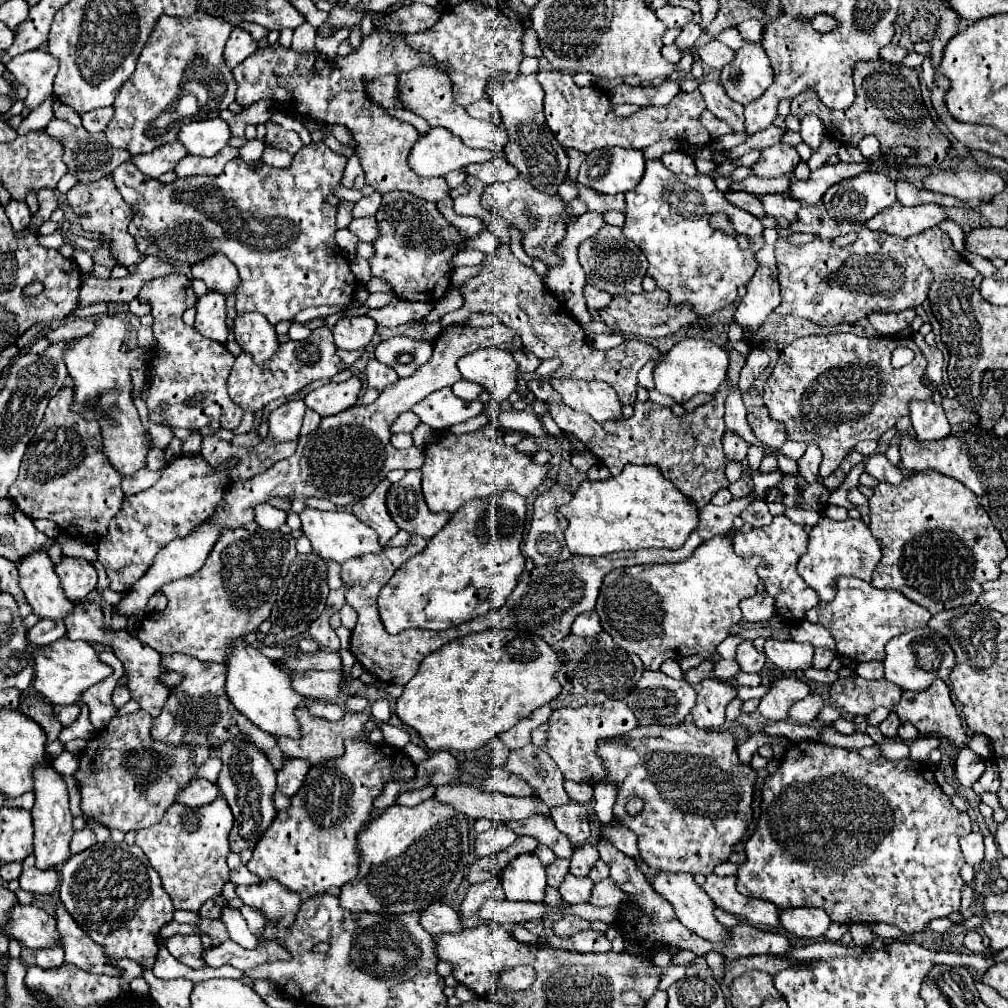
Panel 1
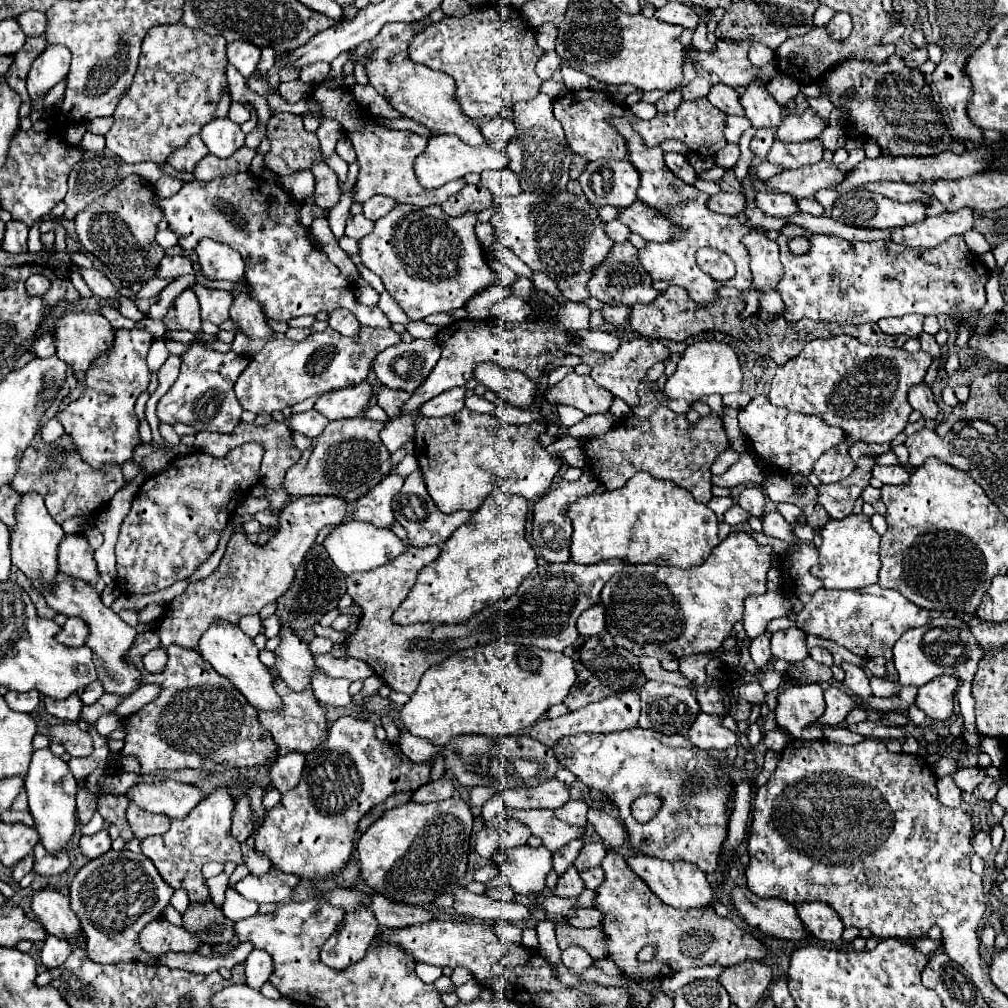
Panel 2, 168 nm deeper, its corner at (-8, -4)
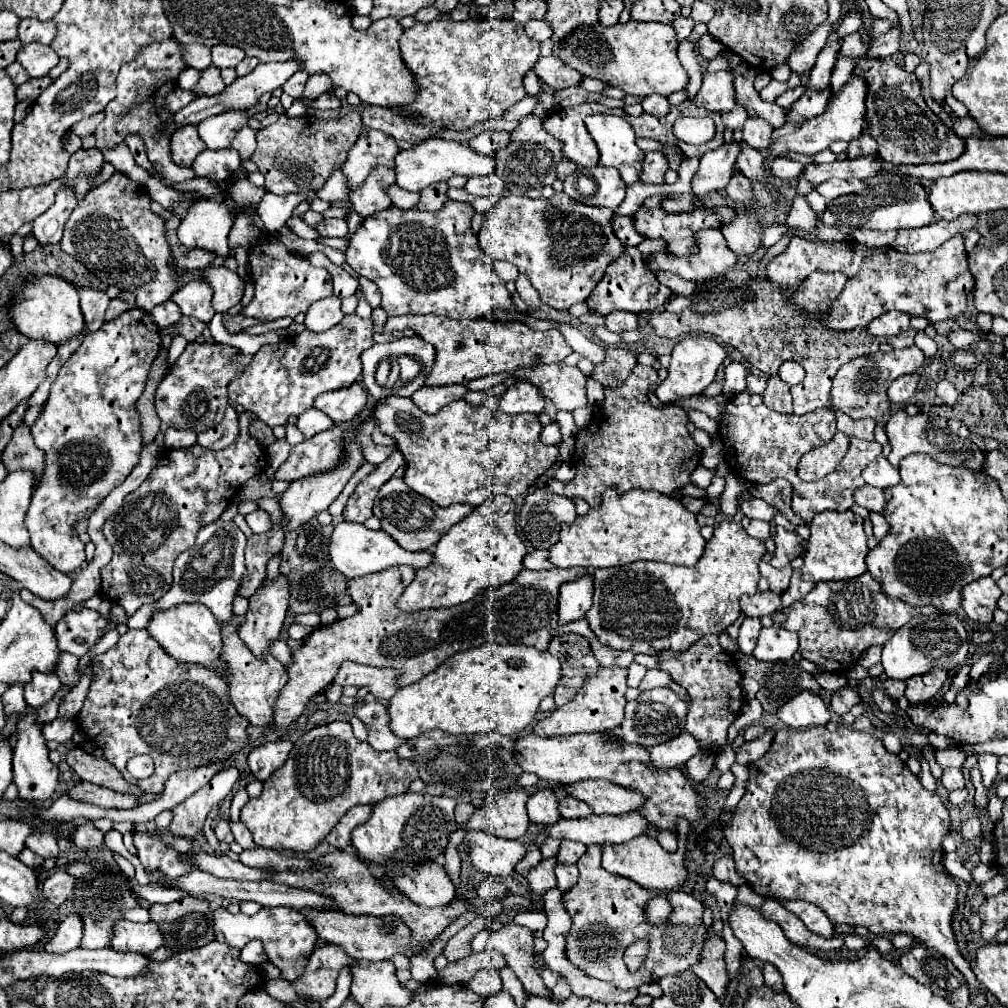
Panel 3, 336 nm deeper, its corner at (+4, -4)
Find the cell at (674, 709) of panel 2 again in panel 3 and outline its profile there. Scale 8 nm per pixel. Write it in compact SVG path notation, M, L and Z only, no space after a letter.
M667 687L651 689L639 695L635 701L629 701L625 707L625 719L621 723L621 737L625 743L637 743L641 747L651 747L665 743L685 729L685 715L687 715L687 703L673 693Z

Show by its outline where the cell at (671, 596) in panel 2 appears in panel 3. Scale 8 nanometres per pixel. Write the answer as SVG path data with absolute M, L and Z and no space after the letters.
M725 519L715 527L713 537L707 541L703 559L697 561L697 565L693 567L635 561L613 569L593 569L595 597L593 607L587 611L585 619L589 621L589 627L597 635L597 639L613 649L627 649L631 653L647 653L647 655L655 655L663 649L685 651L703 635L723 633L739 617L741 595L757 593L757 581L761 577L759 561L763 555L765 555L763 541L749 537L741 523Z

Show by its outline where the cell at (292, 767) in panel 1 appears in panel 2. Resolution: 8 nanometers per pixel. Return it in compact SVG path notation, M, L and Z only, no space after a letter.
M301 753L279 755L271 765L271 773L269 773L271 785L281 793L291 791L293 787L297 787L301 779L303 767L305 767L305 755Z

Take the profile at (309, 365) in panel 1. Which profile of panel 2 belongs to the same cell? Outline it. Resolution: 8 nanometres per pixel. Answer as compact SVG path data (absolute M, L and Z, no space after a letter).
M363 327L359 337L363 339L355 341L339 335L333 329L325 329L323 333L311 333L305 341L299 343L287 337L267 343L255 357L251 357L249 367L235 383L235 395L241 407L253 413L273 413L283 411L285 407L293 407L295 403L315 393L359 385L365 381L375 355L401 341L399 333L393 329Z

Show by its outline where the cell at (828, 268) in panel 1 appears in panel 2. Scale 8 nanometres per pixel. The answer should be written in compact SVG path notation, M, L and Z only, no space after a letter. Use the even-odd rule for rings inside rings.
M785 225L779 231L777 245L781 247L781 263L785 267L785 275L779 281L779 291L785 301L783 317L789 323L807 317L813 321L861 325L907 313L949 315L955 305L961 311L981 309L985 305L985 283L991 271L979 257L969 255L961 235L933 249L909 249L889 239L871 243L847 241L837 235L811 233L799 225ZM797 235L809 237L811 251L807 255L797 257L789 251L787 239Z

